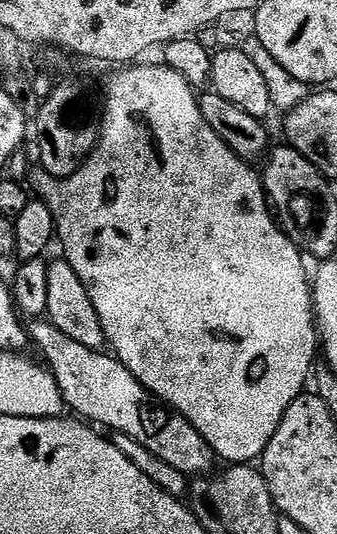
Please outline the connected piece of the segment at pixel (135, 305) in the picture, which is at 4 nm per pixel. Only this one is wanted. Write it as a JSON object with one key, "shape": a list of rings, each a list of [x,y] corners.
{"shape":[[[143,64],[138,66],[127,66],[119,72],[107,84],[107,109],[102,109],[101,112],[101,127],[99,130],[99,141],[97,146],[88,156],[87,161],[81,165],[70,178],[65,180],[56,180],[54,178],[43,178],[39,184],[38,195],[47,201],[49,210],[55,219],[55,231],[57,240],[63,243],[62,259],[67,261],[69,266],[73,266],[73,270],[77,274],[77,278],[81,278],[81,282],[85,286],[85,290],[89,294],[89,302],[93,302],[93,310],[97,310],[97,318],[101,318],[101,326],[103,333],[107,339],[110,351],[113,353],[116,360],[120,360],[123,365],[129,370],[129,374],[133,374],[133,378],[137,378],[137,382],[141,382],[141,386],[145,386],[145,390],[149,390],[155,395],[156,401],[162,402],[171,409],[172,412],[184,416],[189,423],[197,430],[197,434],[201,434],[201,438],[205,438],[205,442],[210,446],[212,453],[216,457],[219,456],[228,465],[247,464],[255,462],[263,455],[263,451],[269,446],[269,442],[273,438],[273,434],[277,430],[277,426],[281,426],[281,418],[285,414],[285,410],[289,410],[289,406],[298,396],[304,395],[306,386],[313,376],[313,369],[317,364],[317,349],[320,347],[321,341],[315,323],[315,305],[313,303],[313,284],[309,279],[309,268],[303,265],[305,261],[304,253],[299,251],[299,248],[293,241],[283,233],[283,229],[279,227],[268,203],[267,193],[263,191],[263,182],[258,171],[255,172],[250,163],[242,160],[237,154],[233,154],[233,150],[229,150],[229,146],[225,146],[225,142],[221,142],[221,138],[217,138],[217,134],[213,134],[213,129],[210,128],[209,122],[205,122],[205,118],[201,118],[201,106],[199,105],[199,96],[196,89],[189,86],[189,82],[185,82],[185,78],[181,78],[181,74],[177,74],[177,70],[169,70],[166,66],[155,64]]]}

